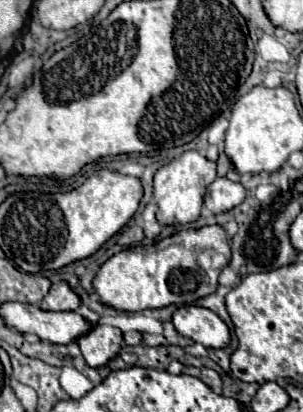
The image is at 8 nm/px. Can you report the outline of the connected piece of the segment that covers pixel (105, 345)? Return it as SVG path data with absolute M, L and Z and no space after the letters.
M95 323L87 335L83 335L79 341L81 353L91 367L101 367L105 365L111 357L117 355L117 351L123 345L123 335L121 329Z

